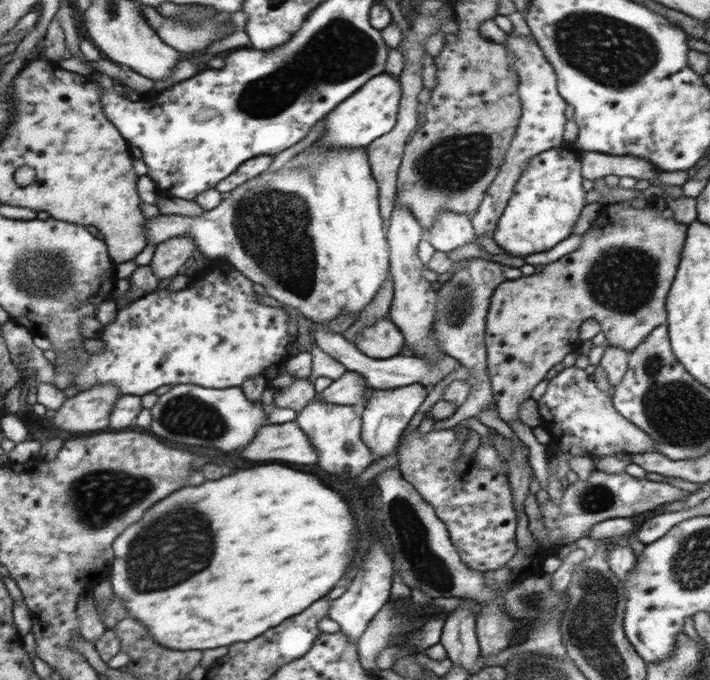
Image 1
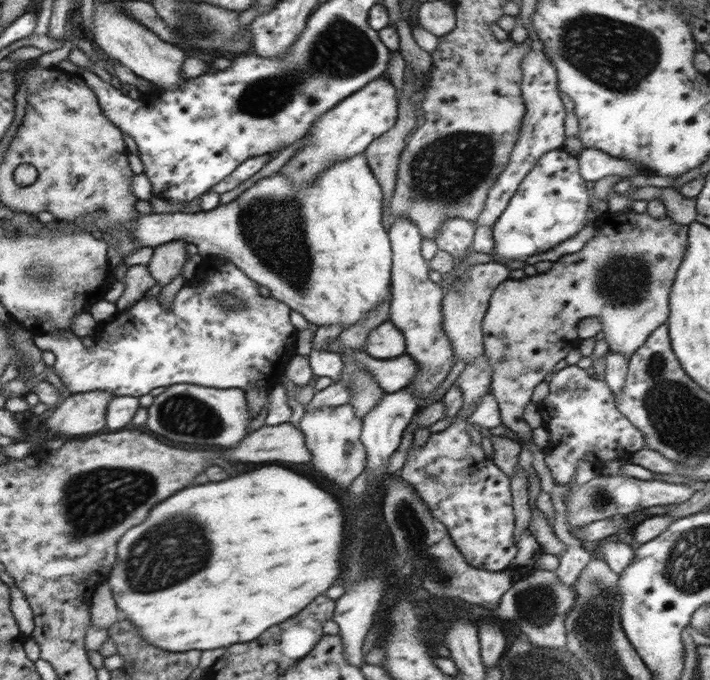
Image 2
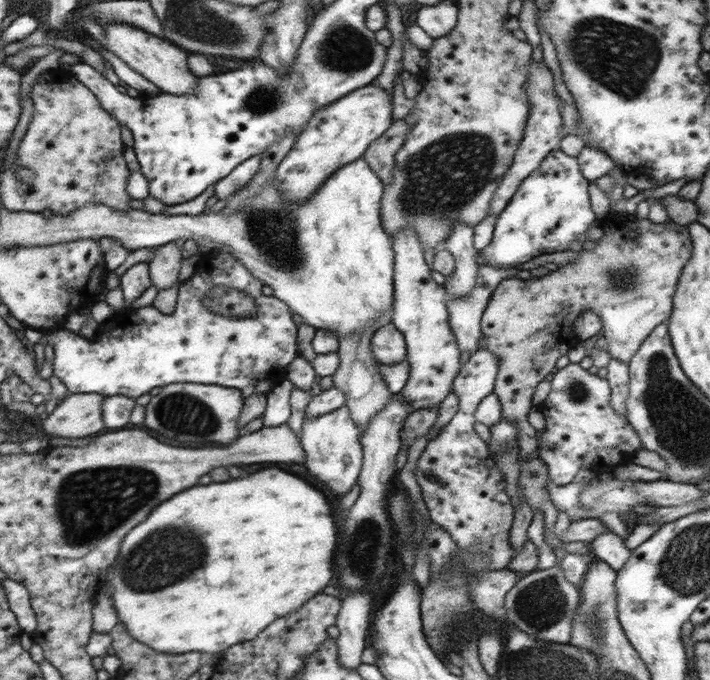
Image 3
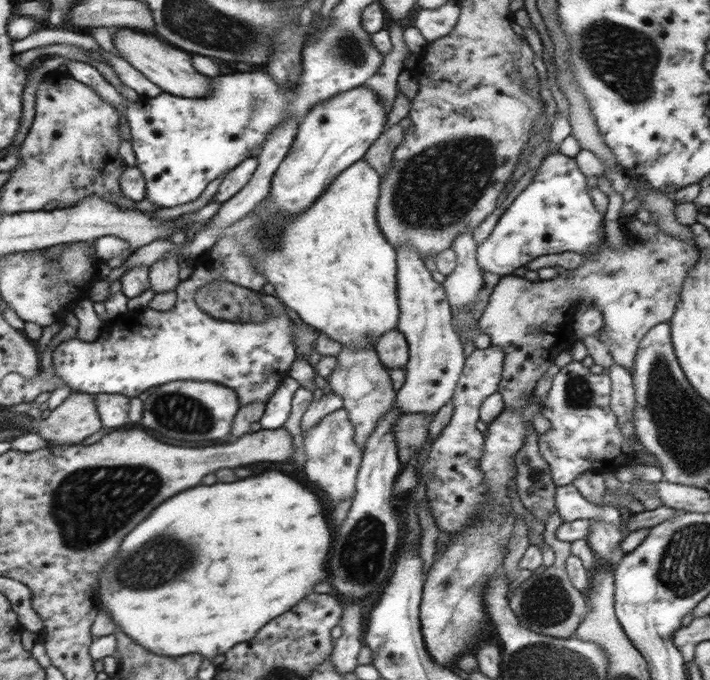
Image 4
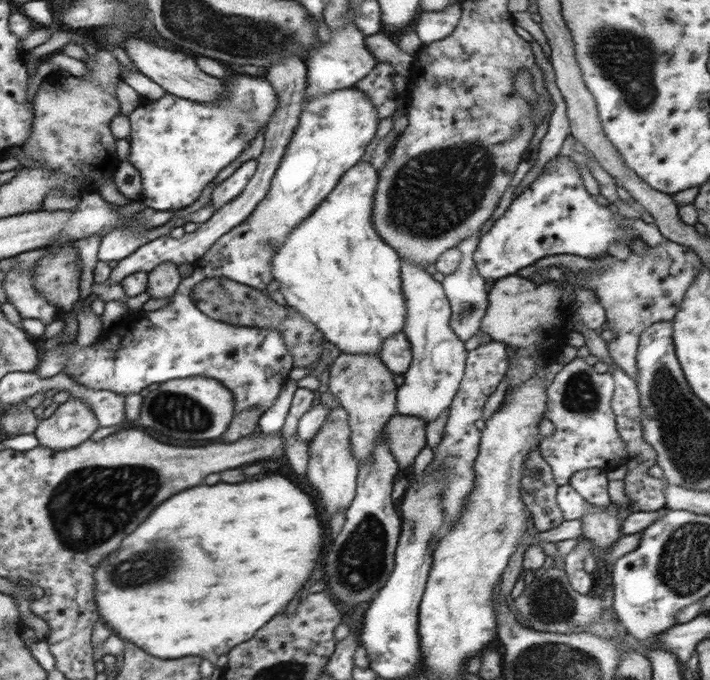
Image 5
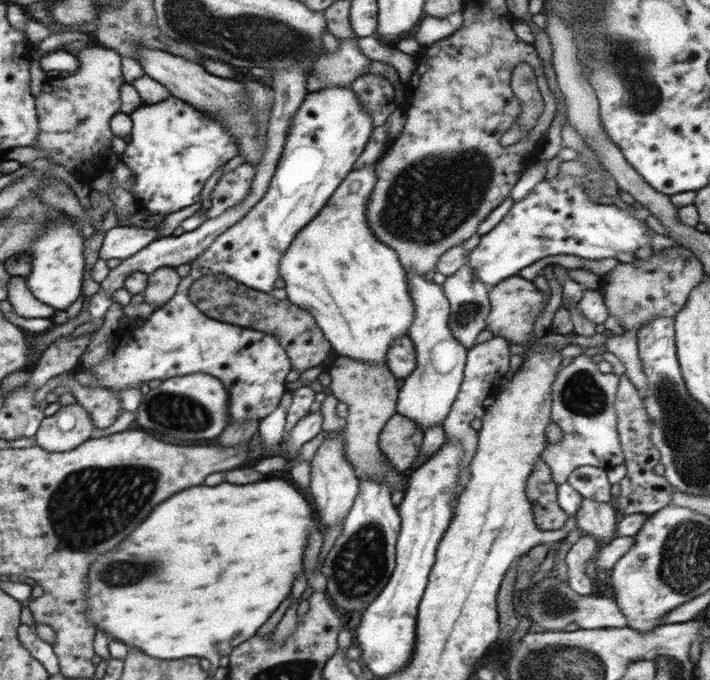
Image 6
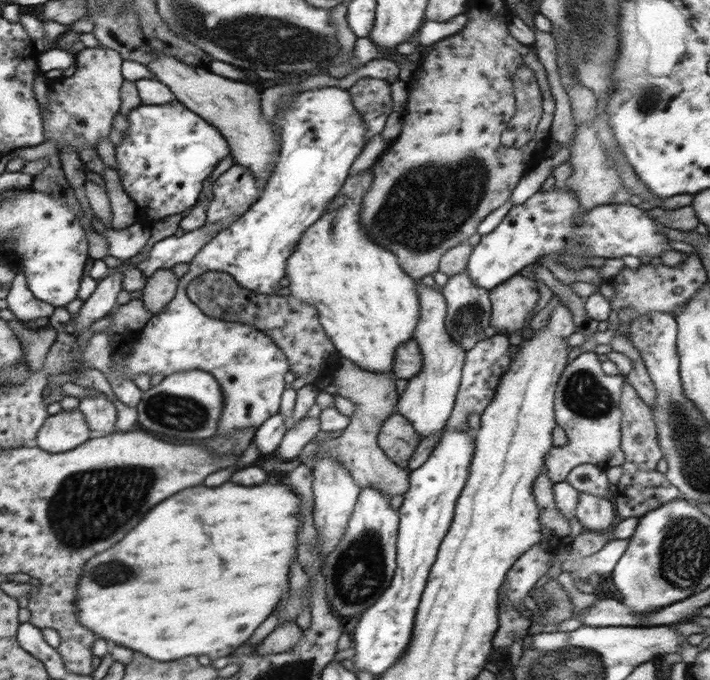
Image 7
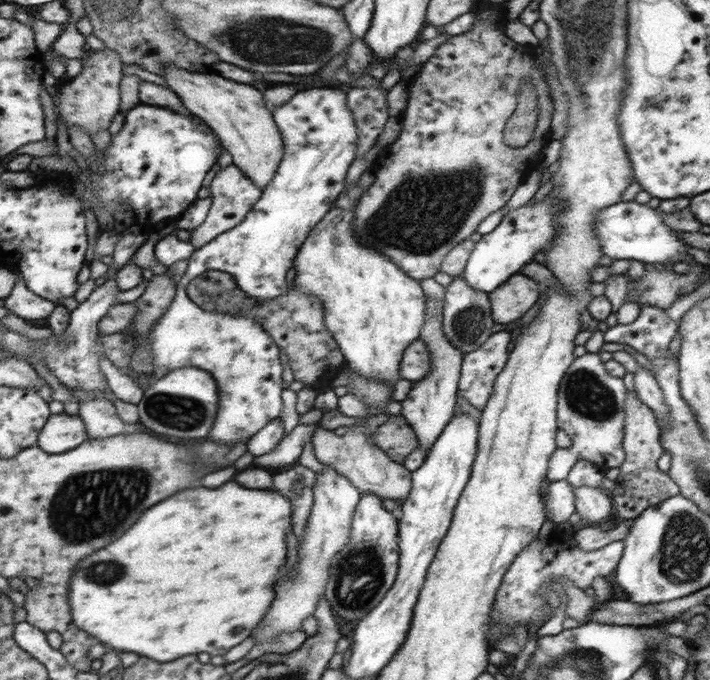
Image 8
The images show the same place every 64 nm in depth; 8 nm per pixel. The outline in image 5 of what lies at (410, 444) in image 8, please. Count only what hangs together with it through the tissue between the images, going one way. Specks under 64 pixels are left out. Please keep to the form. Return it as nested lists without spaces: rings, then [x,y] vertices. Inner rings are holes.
[[[400,413],[394,414],[387,422],[383,435],[387,438],[387,443],[400,469],[414,463],[420,450],[425,447],[425,427],[424,419]]]

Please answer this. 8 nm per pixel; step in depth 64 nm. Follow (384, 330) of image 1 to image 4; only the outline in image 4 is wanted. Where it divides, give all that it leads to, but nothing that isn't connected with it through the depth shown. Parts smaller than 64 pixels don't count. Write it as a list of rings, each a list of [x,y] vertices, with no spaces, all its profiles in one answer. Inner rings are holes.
[[[397,328],[381,334],[374,346],[381,363],[388,369],[404,368],[409,359],[407,340]]]

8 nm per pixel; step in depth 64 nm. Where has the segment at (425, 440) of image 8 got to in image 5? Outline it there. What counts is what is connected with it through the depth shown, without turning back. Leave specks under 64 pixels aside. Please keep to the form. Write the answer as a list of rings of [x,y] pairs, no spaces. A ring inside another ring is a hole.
[[[402,260],[401,283],[406,304],[402,332],[410,341],[412,362],[403,374],[404,383],[397,387],[397,413],[420,417],[428,424],[442,416],[451,405],[464,376],[469,352],[450,326],[451,304],[442,283],[415,262]]]

